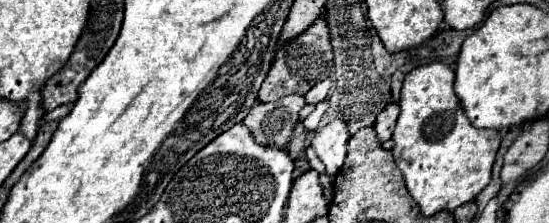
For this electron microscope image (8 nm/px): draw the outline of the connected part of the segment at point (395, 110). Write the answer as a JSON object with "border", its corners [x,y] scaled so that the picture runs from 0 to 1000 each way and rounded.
{"border":[[[709,462],[709,471],[687,516],[683,587],[687,587],[687,614],[690,614],[694,641],[701,641],[701,632],[712,623],[712,596],[716,596],[716,578],[719,578],[723,525],[727,525],[727,471],[723,471],[723,462]]]}

